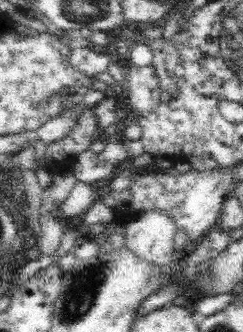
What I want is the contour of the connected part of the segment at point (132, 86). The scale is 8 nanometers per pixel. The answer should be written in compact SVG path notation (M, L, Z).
M133 62L126 65L125 84L129 87L129 108L137 113L153 111L159 101L159 80L152 64L137 66Z

